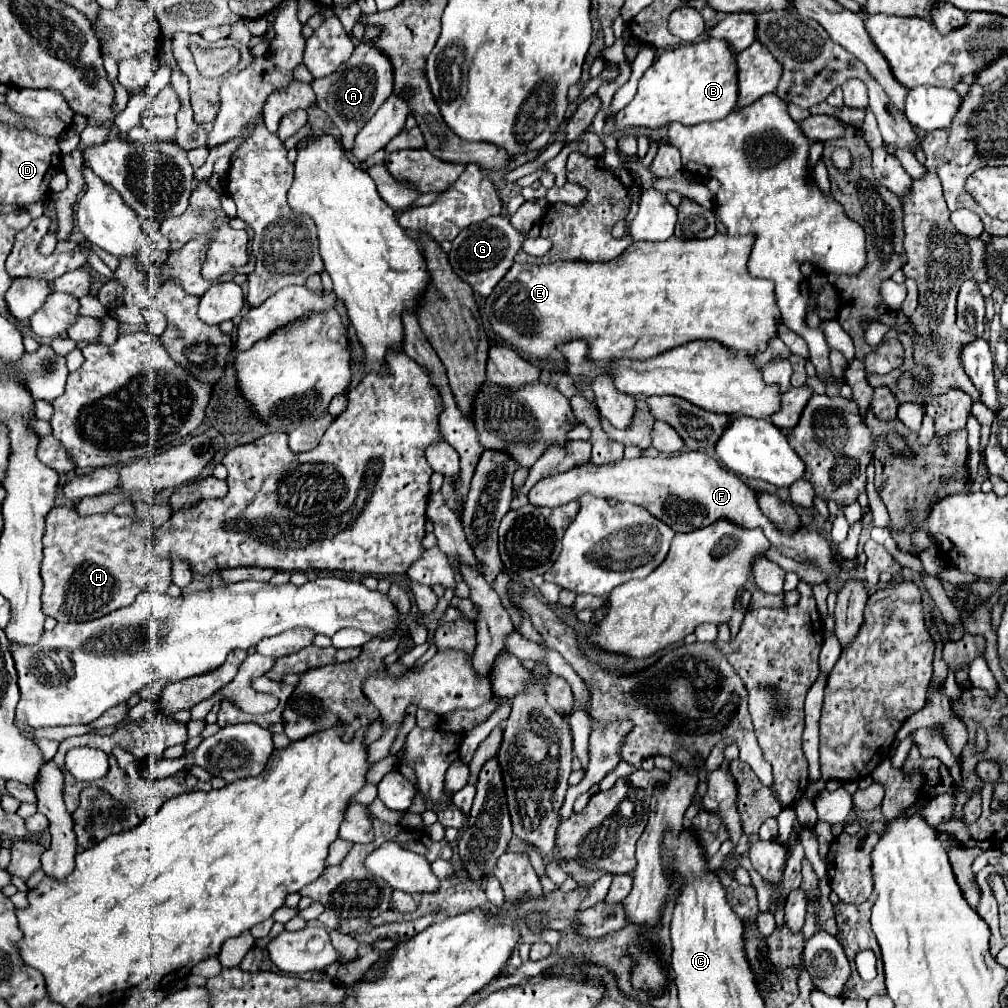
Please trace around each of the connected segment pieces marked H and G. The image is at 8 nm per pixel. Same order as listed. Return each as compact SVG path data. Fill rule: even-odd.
M134 504L138 512L138 520L130 516L116 516L112 512L80 516L74 508L62 506L52 508L46 516L46 532L44 532L44 560L42 560L42 612L46 616L56 618L58 622L88 622L102 618L114 610L130 606L140 592L167 594L172 584L172 562L162 560L156 554L144 550L140 542L140 532L150 532L148 522L148 504Z
M506 216L488 218L480 224L468 226L454 238L452 250L448 254L450 266L462 280L466 280L474 288L474 292L478 292L480 296L486 298L492 292L492 288L504 278L504 274L512 268L514 256L522 248L524 240L538 238L538 236L540 236L540 224L534 224L528 232L520 232L510 224L510 220Z

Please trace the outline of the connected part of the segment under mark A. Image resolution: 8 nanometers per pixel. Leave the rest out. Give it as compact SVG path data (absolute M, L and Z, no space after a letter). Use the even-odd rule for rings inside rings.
M358 44L354 54L348 62L344 62L336 72L332 72L326 78L312 80L312 88L316 94L318 106L332 118L332 122L342 132L342 144L346 150L346 156L354 160L352 144L360 128L374 116L374 108L380 108L380 104L392 94L394 90L394 68L382 50L378 50L372 44Z

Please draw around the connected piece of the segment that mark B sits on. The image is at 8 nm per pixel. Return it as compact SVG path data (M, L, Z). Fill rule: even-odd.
M708 38L696 44L680 44L658 56L638 82L634 100L616 114L618 130L626 126L660 128L676 120L684 126L712 122L728 116L738 104L736 52L722 38Z

